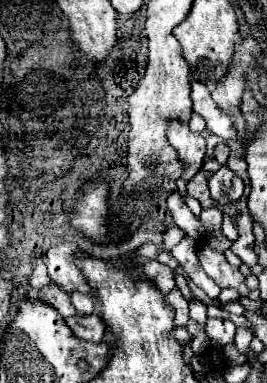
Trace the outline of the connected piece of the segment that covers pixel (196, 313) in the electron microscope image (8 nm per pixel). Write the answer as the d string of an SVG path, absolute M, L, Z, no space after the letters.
M198 300L191 301L189 303L190 318L195 319L198 323L203 325L203 330L205 331L205 323L207 321L207 307L203 303L192 303L199 302Z

